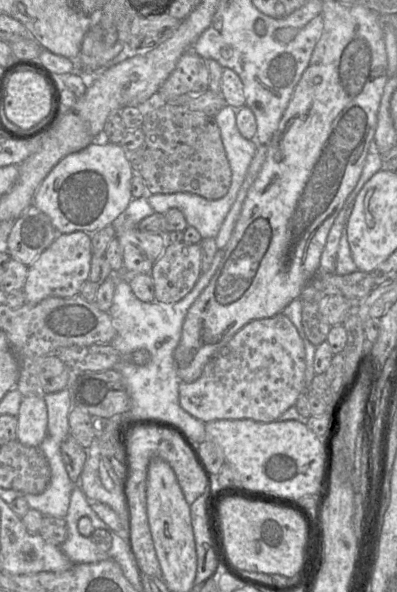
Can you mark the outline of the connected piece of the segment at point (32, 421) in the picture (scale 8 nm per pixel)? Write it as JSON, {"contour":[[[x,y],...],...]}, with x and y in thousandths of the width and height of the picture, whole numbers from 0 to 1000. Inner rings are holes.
{"contour":[[[93,667],[58,669],[43,709],[43,745],[63,753],[101,753],[121,716],[111,671]]]}

